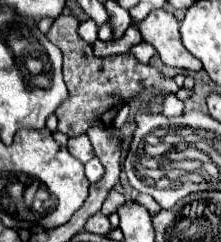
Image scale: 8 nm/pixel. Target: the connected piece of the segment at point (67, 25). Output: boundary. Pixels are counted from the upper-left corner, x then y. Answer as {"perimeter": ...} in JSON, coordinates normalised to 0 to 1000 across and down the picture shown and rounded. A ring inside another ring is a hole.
{"perimeter":[[[267,66],[213,132],[213,157],[285,215],[285,314],[312,372],[312,405],[285,413],[285,430],[249,463],[267,488],[267,545],[303,554],[312,570],[385,554],[439,496],[448,512],[466,512],[466,488],[520,479],[538,438],[566,430],[566,413],[620,397],[647,355],[692,355],[692,397],[729,380],[792,388],[810,372],[810,355],[774,322],[747,322],[710,281],[674,264],[638,264],[593,215],[430,240],[421,198],[357,157],[348,107],[357,91],[330,66]]]}

